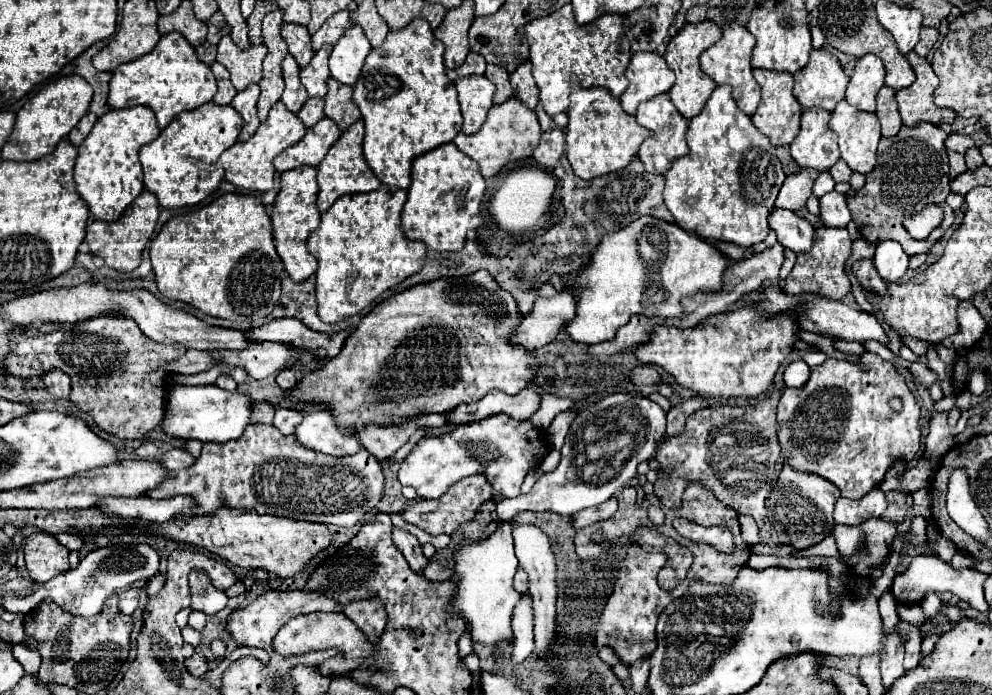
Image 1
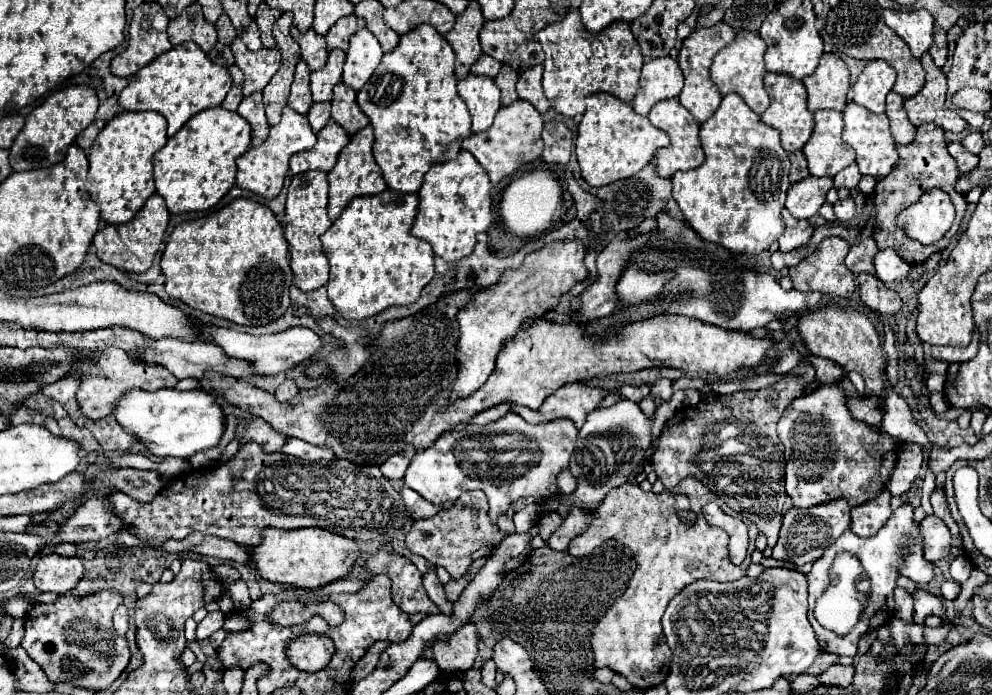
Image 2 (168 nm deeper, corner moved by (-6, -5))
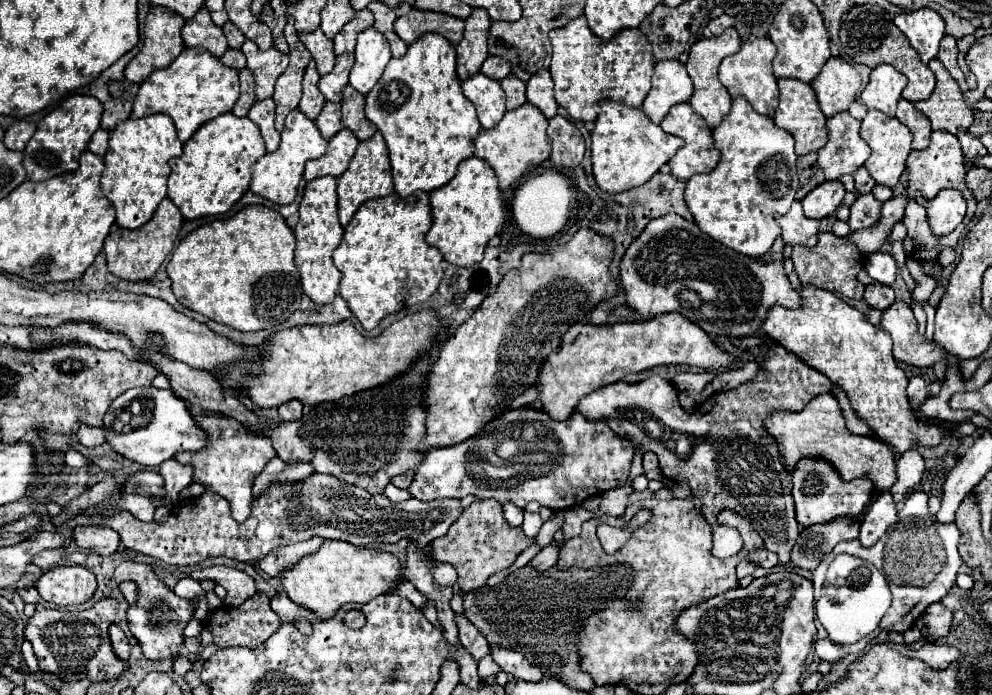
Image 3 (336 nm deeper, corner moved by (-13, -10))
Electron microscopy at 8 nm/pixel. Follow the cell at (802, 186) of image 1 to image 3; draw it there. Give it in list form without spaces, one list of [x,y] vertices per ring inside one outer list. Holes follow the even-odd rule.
[[[833,180],[833,182],[823,182],[819,184],[819,188],[811,190],[803,200],[803,212],[807,218],[815,218],[815,220],[821,220],[825,216],[831,216],[837,206],[841,204],[845,196],[845,188],[839,180]]]

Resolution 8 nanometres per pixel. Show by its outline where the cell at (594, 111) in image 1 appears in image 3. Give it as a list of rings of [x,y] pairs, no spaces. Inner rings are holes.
[[[603,100],[597,108],[599,112],[591,132],[591,152],[593,176],[603,192],[617,194],[645,184],[683,146],[681,138],[663,132],[639,108],[631,108],[615,100]]]

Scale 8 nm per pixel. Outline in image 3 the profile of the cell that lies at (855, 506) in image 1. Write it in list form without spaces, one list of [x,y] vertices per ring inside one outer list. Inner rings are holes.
[[[881,492],[863,516],[861,534],[859,534],[861,544],[873,546],[895,520],[897,520],[897,510],[895,510],[893,496],[891,492]]]

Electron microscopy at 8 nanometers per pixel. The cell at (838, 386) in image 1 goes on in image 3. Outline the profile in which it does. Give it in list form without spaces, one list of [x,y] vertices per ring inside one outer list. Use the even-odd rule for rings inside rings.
[[[799,460],[799,464],[795,466],[795,472],[793,472],[791,494],[795,498],[797,522],[807,528],[811,524],[831,522],[839,516],[859,518],[863,514],[863,510],[869,506],[869,502],[875,494],[875,486],[871,484],[869,476],[861,476],[851,482],[843,480],[839,476],[839,472],[835,472],[835,468],[831,468],[831,464],[827,464],[827,460]]]

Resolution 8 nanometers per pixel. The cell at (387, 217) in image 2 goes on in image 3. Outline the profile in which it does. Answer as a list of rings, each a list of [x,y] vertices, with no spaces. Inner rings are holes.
[[[393,192],[387,198],[367,200],[367,204],[363,204],[355,212],[351,222],[345,226],[343,240],[333,252],[333,262],[337,270],[343,274],[339,284],[339,294],[349,304],[349,310],[357,316],[357,320],[365,330],[373,330],[387,314],[395,314],[403,308],[419,304],[437,290],[443,278],[443,256],[437,248],[425,242],[425,234],[429,232],[429,228],[431,228],[431,208],[427,192],[415,192],[407,198]]]

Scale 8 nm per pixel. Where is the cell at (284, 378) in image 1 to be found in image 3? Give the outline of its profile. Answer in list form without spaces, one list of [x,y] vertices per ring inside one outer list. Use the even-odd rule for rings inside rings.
[[[289,400],[287,404],[279,406],[279,416],[283,420],[297,420],[303,414],[303,404],[299,400]]]

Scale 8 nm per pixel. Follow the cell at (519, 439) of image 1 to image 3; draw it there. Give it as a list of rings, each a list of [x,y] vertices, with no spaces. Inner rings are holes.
[[[513,410],[485,424],[475,436],[459,442],[457,446],[431,448],[425,462],[415,470],[413,484],[409,486],[413,498],[463,498],[473,494],[475,498],[495,498],[501,504],[513,502],[523,508],[527,502],[537,500],[551,510],[565,510],[579,506],[585,498],[601,494],[615,484],[627,482],[633,458],[633,444],[627,438],[619,438],[605,422],[591,422],[581,414],[573,414],[563,422],[551,420],[541,410]]]

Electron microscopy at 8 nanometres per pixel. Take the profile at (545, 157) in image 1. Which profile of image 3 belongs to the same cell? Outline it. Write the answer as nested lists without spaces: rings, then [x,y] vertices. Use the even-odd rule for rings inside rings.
[[[553,116],[549,120],[547,136],[551,138],[553,144],[551,160],[559,168],[575,168],[581,164],[585,154],[585,142],[579,128],[569,118]]]

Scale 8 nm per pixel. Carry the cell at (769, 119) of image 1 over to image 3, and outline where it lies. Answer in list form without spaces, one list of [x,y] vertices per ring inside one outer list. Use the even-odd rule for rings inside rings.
[[[779,78],[777,80],[779,86],[779,106],[775,110],[775,126],[787,130],[793,138],[795,138],[795,152],[797,156],[809,154],[809,152],[817,152],[819,148],[825,146],[827,142],[827,130],[825,130],[825,116],[819,110],[815,92],[809,84],[801,82],[801,80],[793,80],[793,78]]]

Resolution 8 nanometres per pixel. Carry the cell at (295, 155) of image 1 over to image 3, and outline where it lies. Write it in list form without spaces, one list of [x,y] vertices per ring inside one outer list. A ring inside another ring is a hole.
[[[349,128],[339,130],[339,132],[329,140],[327,152],[325,152],[321,158],[309,160],[309,162],[305,164],[303,180],[309,182],[309,180],[321,178],[321,176],[335,176],[335,178],[339,178],[339,176],[347,170],[349,160],[353,158],[357,144],[359,144],[359,140],[355,138],[355,134],[353,134]]]

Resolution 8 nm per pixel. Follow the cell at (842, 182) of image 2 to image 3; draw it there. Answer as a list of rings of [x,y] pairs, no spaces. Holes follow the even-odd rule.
[[[861,166],[861,168],[853,174],[853,178],[855,178],[855,188],[859,190],[859,194],[867,194],[867,192],[871,192],[871,188],[875,186],[875,180],[869,176],[869,172],[867,172],[865,166]]]

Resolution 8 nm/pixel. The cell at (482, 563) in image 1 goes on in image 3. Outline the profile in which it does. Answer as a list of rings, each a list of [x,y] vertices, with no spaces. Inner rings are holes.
[[[525,514],[525,520],[523,520],[521,528],[529,538],[535,538],[537,532],[541,530],[541,526],[543,526],[543,520],[541,520],[539,514]]]

